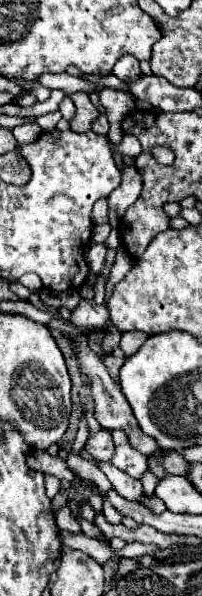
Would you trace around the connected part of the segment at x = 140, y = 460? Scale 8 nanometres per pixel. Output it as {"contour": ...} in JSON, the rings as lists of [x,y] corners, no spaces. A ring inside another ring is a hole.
{"contour":[[[116,430],[116,432],[112,432],[112,438],[114,438],[114,444],[116,444],[116,452],[114,452],[110,462],[118,470],[126,472],[128,476],[140,480],[142,474],[148,470],[148,458],[128,444],[128,438],[126,438],[124,432]]]}

